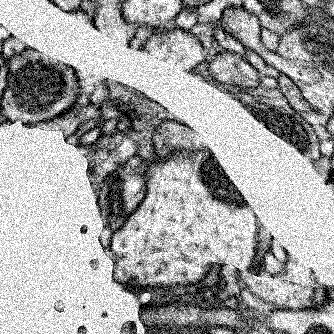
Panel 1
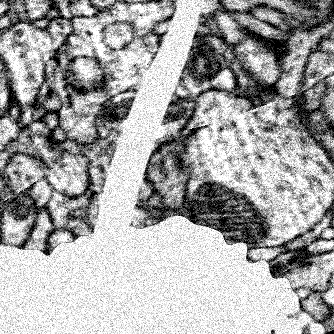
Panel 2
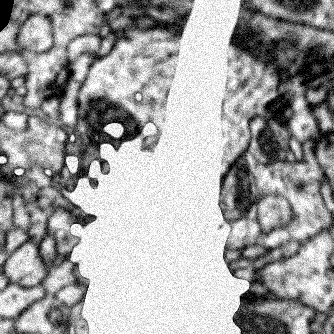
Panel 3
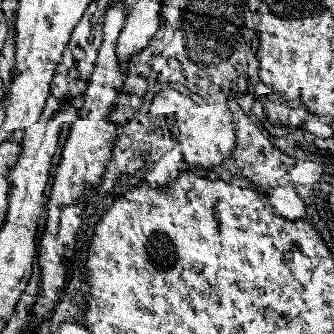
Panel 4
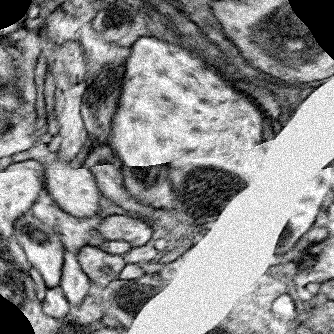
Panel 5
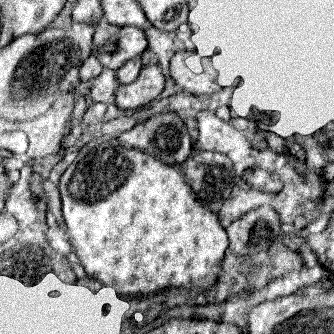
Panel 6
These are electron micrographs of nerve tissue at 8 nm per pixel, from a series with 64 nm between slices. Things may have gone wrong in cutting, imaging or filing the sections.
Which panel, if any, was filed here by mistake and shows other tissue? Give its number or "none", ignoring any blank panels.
4

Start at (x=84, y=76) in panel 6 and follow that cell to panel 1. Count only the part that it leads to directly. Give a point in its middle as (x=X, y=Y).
(x=270, y=41)

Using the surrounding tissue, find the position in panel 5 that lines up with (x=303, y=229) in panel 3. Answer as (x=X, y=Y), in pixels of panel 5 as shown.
(x=45, y=48)

